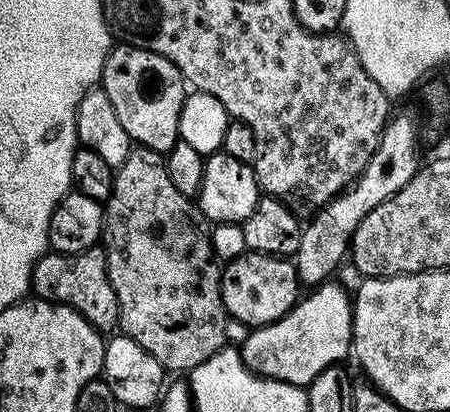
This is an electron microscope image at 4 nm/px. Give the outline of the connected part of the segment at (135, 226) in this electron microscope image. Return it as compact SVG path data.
M132 148L125 163L118 166L111 196L105 202L107 270L117 291L122 332L141 343L168 371L196 369L228 344L223 269L211 242L211 230L198 204L174 186L164 154Z

